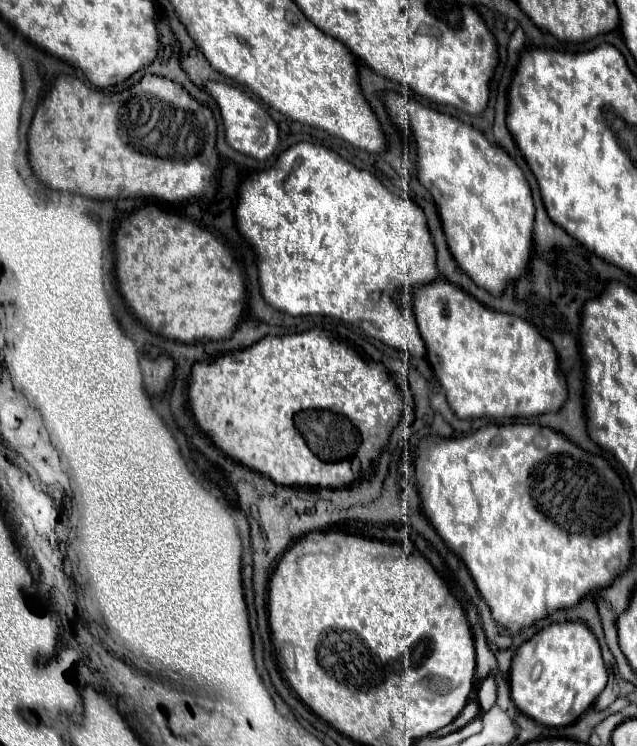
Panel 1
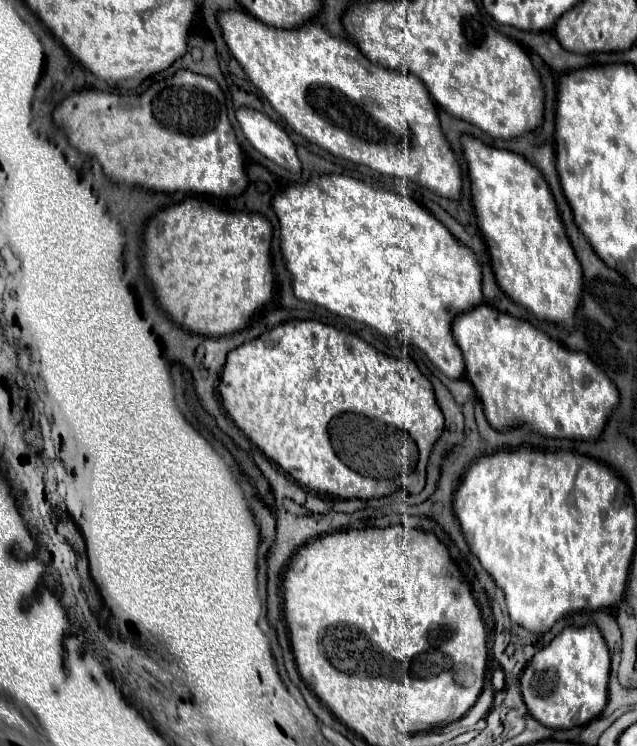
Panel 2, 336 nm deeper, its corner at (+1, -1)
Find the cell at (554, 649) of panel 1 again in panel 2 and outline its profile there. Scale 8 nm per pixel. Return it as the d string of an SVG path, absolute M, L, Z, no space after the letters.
M594 624L576 628L576 626L566 626L546 648L538 650L530 664L526 666L522 678L520 678L520 688L524 702L528 706L528 712L540 720L540 724L548 728L574 728L574 726L584 726L592 718L596 718L602 708L606 706L608 700L608 674L610 674L610 656L606 642L600 634L600 630Z

